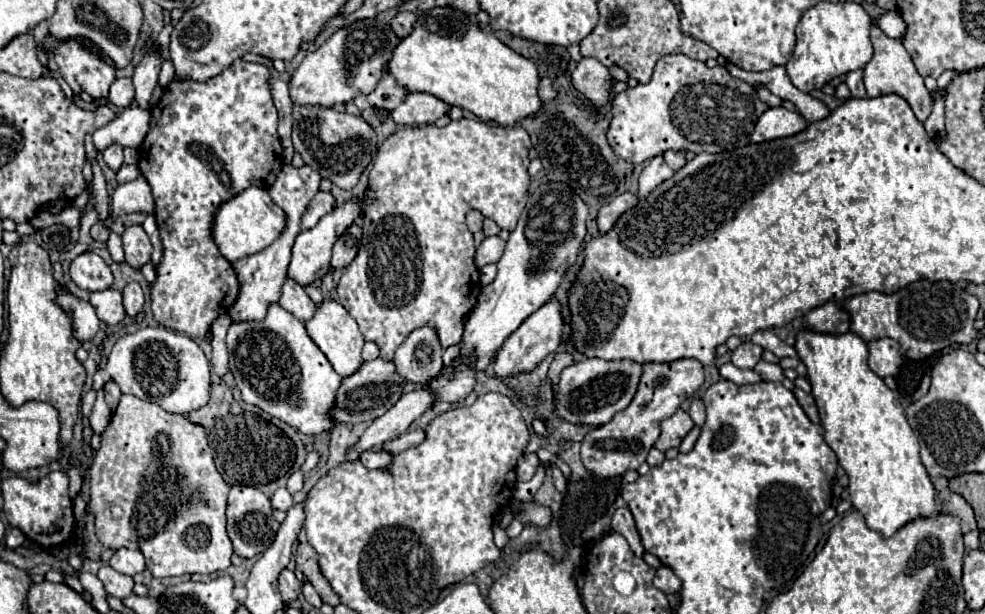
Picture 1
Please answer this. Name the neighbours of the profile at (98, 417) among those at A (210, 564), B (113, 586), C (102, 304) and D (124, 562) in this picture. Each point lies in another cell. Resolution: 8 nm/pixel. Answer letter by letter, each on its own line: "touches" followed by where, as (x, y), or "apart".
A: touches (107, 424)
B: apart
C: apart
D: apart

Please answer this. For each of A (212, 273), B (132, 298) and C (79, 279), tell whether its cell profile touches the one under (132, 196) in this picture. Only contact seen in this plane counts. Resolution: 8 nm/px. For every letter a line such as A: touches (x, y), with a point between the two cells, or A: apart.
A: touches (150, 190)
B: apart
C: apart

